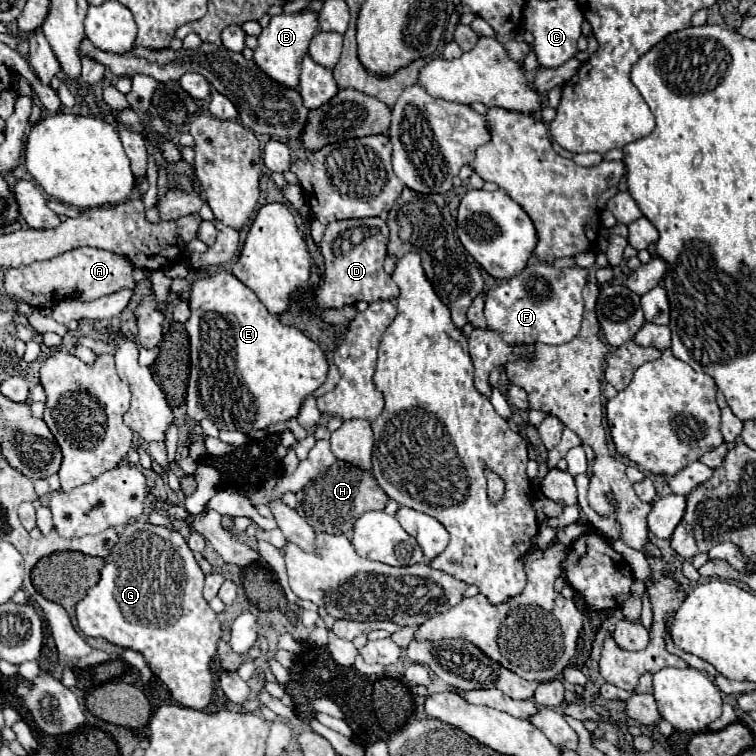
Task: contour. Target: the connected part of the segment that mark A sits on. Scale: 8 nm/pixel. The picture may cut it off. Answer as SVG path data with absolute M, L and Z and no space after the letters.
M79 247L79 251L69 251L49 261L39 261L19 269L13 267L7 269L3 275L3 287L7 297L13 299L15 303L25 301L31 307L43 309L67 297L89 303L103 295L115 293L123 287L135 287L135 283L133 283L133 265L125 257L105 249Z

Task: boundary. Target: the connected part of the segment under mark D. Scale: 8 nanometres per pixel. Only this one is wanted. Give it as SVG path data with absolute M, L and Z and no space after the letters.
M365 217L365 219L347 219L329 223L319 243L321 255L325 259L325 277L321 291L317 291L317 303L327 307L341 309L343 305L353 305L357 301L379 301L389 299L395 301L399 297L399 287L385 273L383 261L387 257L387 241L389 241L389 227L379 217Z

